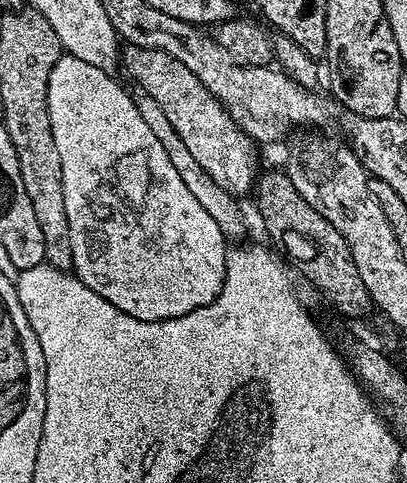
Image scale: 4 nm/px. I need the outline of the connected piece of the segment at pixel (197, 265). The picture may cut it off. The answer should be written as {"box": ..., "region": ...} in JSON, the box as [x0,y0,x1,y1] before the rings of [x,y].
{"box":[48,53,228,324],"region":[[[65,53],[58,58],[56,65],[52,65],[52,77],[48,77],[48,117],[52,125],[52,141],[56,141],[56,150],[60,152],[60,169],[64,173],[64,209],[68,212],[68,230],[72,233],[72,271],[81,283],[92,289],[92,293],[100,293],[100,297],[104,297],[108,305],[116,305],[119,316],[139,324],[163,323],[169,319],[184,317],[216,301],[226,280],[228,240],[220,225],[216,225],[216,221],[208,217],[208,212],[200,206],[200,201],[196,201],[196,197],[192,197],[192,192],[185,187],[184,181],[180,181],[176,165],[172,165],[172,161],[168,161],[168,153],[164,153],[164,145],[160,145],[156,133],[152,133],[144,117],[140,117],[140,109],[136,109],[133,94],[129,90],[126,92],[114,78],[111,72],[96,69],[96,65],[88,65],[88,61],[80,61],[80,57]]]}

